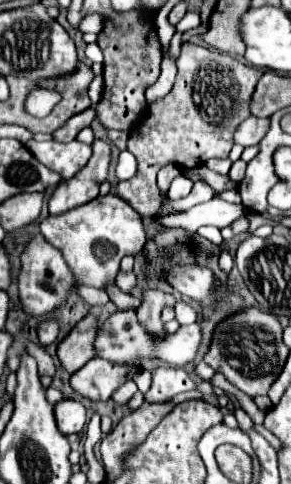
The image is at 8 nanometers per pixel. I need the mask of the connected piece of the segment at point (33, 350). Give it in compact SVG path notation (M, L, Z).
M28 344L26 350L28 350L30 356L36 358L40 376L54 376L54 362L52 362L50 354L46 354L46 352L44 352L40 346L36 346L36 344Z

